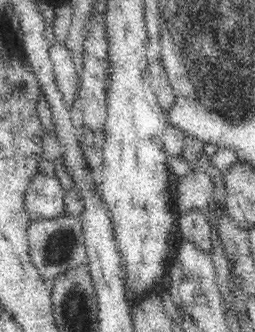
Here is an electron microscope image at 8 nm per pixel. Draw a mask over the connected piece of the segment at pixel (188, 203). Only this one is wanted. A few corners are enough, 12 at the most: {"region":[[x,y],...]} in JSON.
{"region":[[194,170],[177,178],[176,214],[208,210],[214,182]]}

